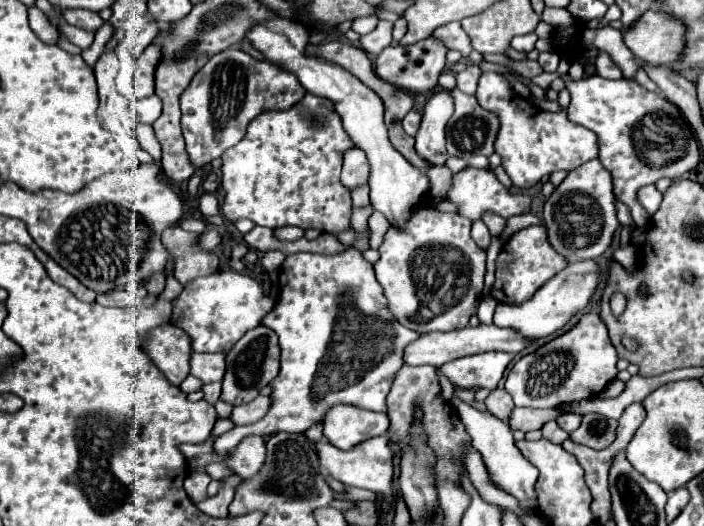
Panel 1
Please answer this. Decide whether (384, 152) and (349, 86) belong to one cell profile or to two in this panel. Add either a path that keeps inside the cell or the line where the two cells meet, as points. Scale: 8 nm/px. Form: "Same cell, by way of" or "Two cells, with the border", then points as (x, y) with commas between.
Same cell, by way of (367, 117)

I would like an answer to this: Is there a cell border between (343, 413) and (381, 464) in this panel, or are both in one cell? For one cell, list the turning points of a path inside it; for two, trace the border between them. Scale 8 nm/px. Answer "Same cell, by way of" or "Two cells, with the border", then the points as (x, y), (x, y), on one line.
Two cells, with the border (324, 439), (327, 439), (333, 446), (346, 450), (369, 438), (386, 435)

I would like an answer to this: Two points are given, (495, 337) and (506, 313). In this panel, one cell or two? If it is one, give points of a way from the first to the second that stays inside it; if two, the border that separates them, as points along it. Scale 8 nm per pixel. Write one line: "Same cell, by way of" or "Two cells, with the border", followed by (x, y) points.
Two cells, with the border (494, 323), (497, 326), (499, 326), (499, 328), (510, 328), (512, 329), (512, 331), (517, 331), (520, 335), (524, 336), (524, 339), (532, 341)

